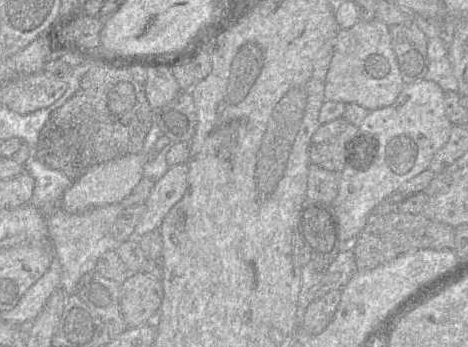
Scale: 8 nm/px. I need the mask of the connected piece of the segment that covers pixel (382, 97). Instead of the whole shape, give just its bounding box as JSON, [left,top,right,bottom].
[325,19,404,111]

